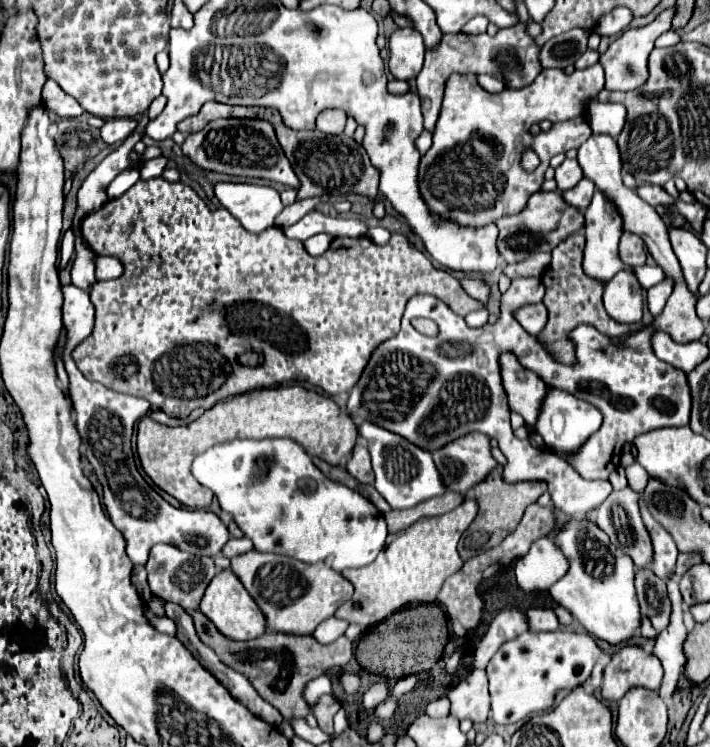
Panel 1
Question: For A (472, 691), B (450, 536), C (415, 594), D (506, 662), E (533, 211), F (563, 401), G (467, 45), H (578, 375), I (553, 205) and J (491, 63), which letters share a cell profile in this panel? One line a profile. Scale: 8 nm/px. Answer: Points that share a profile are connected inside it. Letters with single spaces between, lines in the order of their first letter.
A
B C
D
E I
F
G J
H

